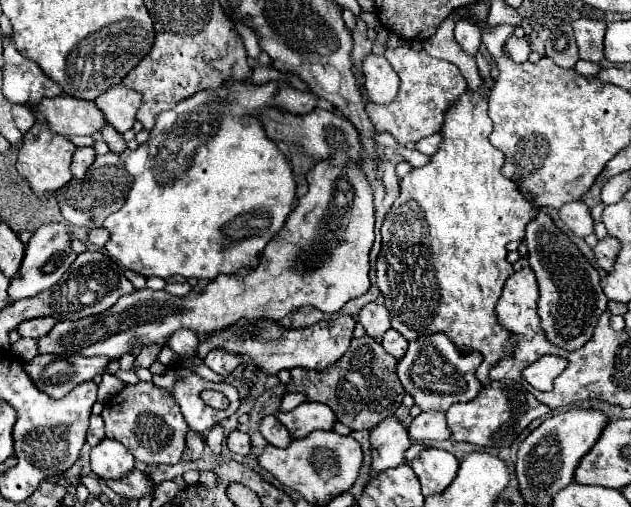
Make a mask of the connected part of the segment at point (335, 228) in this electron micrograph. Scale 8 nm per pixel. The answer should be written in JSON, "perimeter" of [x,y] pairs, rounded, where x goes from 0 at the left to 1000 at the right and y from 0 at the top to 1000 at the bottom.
{"perimeter":[[[502,320],[499,331],[487,339],[487,383],[474,394],[471,414],[458,426],[455,442],[442,462],[420,485],[414,501],[414,517],[404,529],[382,529],[372,540],[347,540],[334,552],[322,576],[300,576],[284,588],[261,572],[242,576],[236,568],[214,572],[185,592],[176,611],[166,611],[151,623],[138,623],[119,635],[90,635],[84,651],[59,671],[62,698],[132,698],[132,702],[170,702],[176,710],[192,706],[208,694],[211,682],[236,682],[236,679],[261,679],[281,651],[296,647],[312,659],[338,659],[350,655],[379,631],[391,627],[395,635],[407,635],[414,627],[426,627],[442,635],[458,615],[468,615],[471,604],[499,604],[509,615],[528,619],[540,611],[553,592],[575,584],[588,568],[585,552],[585,497],[594,473],[594,406],[591,406],[591,375],[582,355],[572,320],[553,320],[547,327],[528,327],[525,320]]]}

